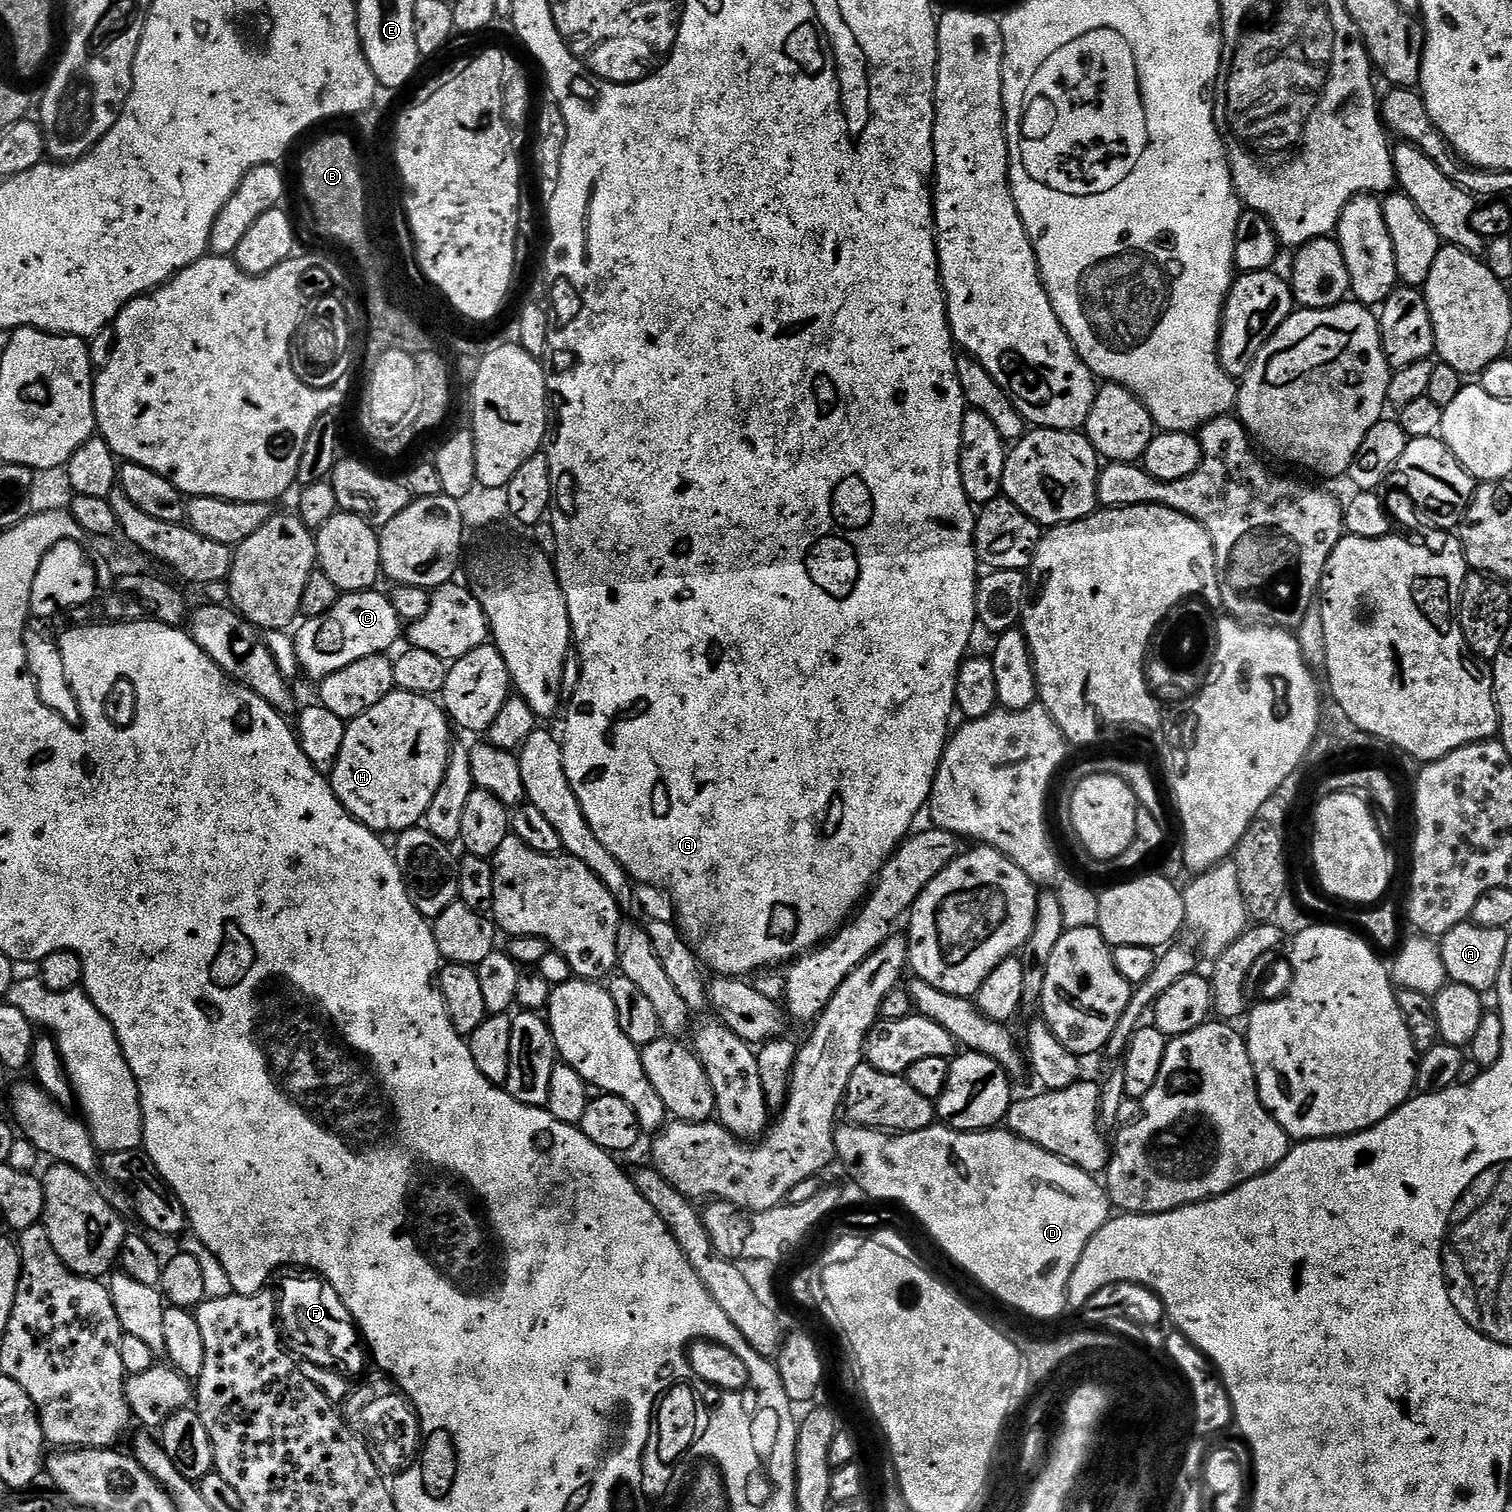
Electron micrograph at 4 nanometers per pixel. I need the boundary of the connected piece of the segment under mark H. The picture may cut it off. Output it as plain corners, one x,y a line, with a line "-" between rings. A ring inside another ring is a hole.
393,690
382,698
382,702
374,702
370,710
347,721
347,725
346,738
342,738
342,754
338,754
338,762
330,773
332,789
344,809
359,824
365,824
377,834
399,834
417,827
423,821
426,810
430,810
430,802
434,802
438,786
442,786
454,747
453,729
443,707
433,697

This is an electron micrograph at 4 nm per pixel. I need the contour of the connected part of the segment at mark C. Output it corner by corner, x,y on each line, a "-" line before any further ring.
380,590
350,592
341,595
340,601
330,610
326,610
326,614
309,616
303,623
304,625
297,632
294,632
296,653
300,663
300,672
303,675
308,675
313,682
324,680
330,674
342,670
342,666
350,666
350,662
358,662
362,658
370,658
371,656
385,655
389,651
387,648
394,647
396,639
399,636
401,639
402,636
400,615
394,610
391,599
385,593
383,596

